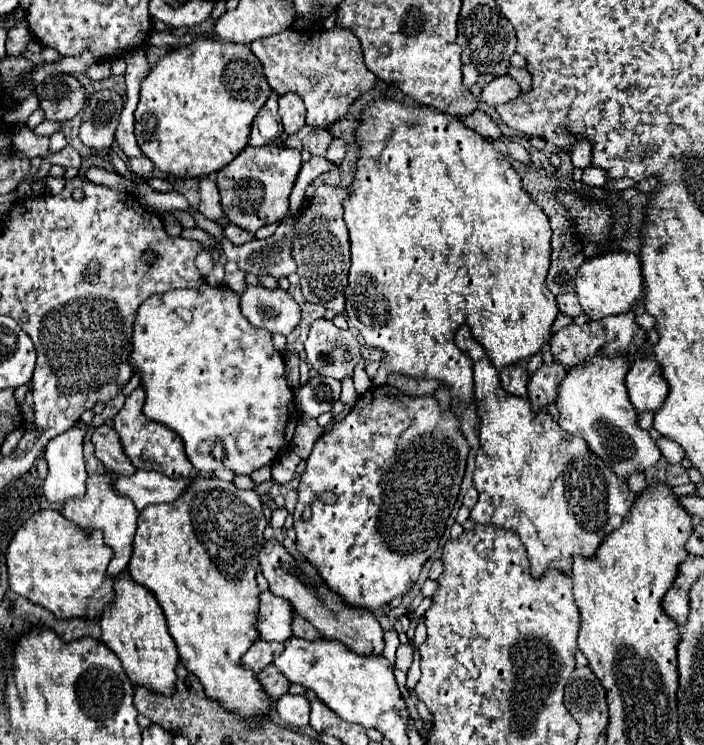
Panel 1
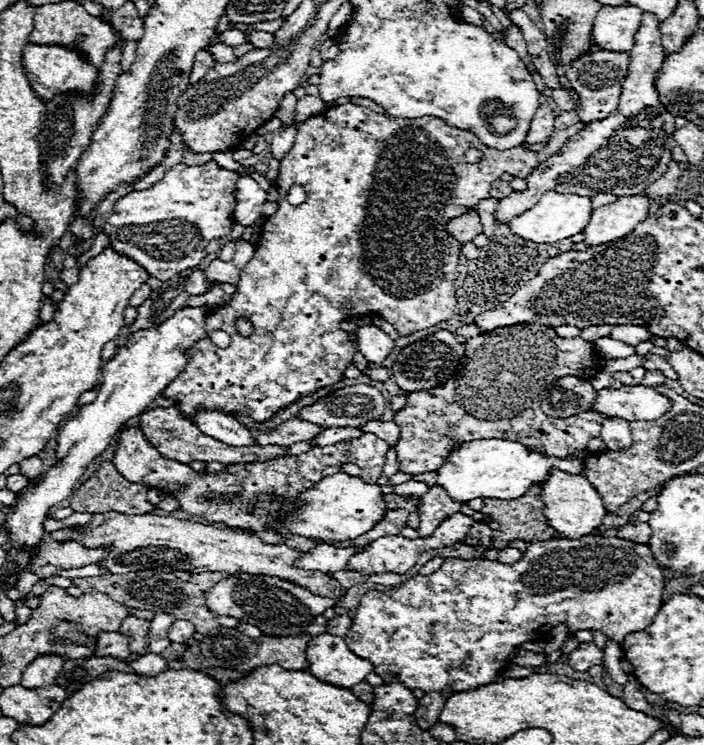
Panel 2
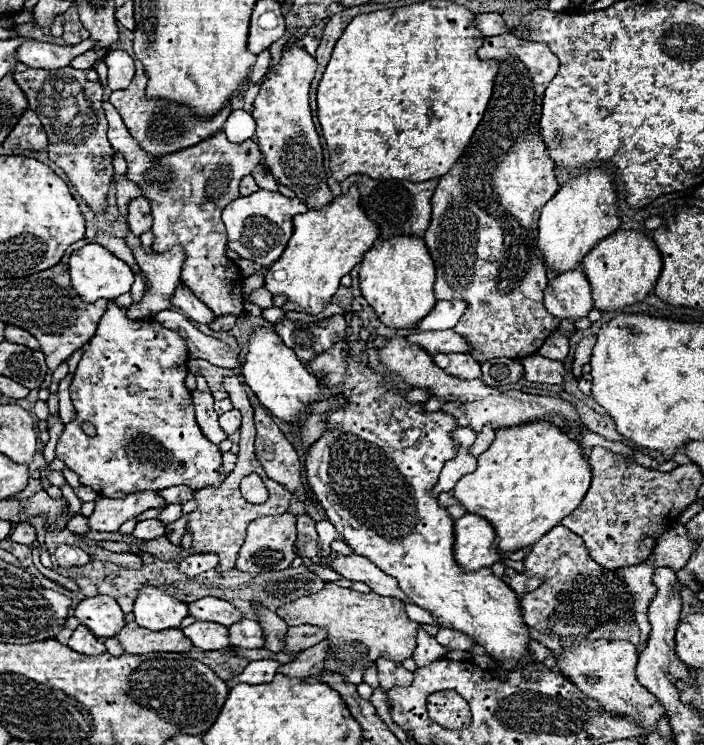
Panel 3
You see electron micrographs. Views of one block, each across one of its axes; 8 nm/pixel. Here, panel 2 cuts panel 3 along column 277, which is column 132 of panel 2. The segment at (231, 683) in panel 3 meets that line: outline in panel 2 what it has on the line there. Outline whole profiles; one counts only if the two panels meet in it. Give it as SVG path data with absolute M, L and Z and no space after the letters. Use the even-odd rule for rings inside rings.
M144 654L138 660L130 662L130 668L134 670L136 676L150 678L150 676L156 676L166 670L166 660L160 654Z

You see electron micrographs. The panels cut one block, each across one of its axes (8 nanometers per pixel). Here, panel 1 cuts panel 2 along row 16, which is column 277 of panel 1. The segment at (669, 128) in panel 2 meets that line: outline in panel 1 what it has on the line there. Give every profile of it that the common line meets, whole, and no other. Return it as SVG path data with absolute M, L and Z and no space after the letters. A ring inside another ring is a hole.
M260 640L260 642L256 642L256 644L242 656L242 662L258 674L258 672L264 670L268 664L272 664L274 658L282 654L282 650L284 650L284 644L282 644L282 642L266 642L266 640Z

